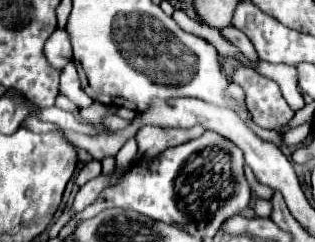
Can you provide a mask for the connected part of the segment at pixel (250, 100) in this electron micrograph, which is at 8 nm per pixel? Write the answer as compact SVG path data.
M235 68L231 72L231 82L237 82L247 94L247 108L253 116L253 122L261 128L281 128L293 118L291 106L281 96L277 84L265 84L267 80L261 78L255 70L249 68Z

